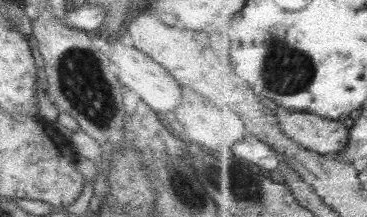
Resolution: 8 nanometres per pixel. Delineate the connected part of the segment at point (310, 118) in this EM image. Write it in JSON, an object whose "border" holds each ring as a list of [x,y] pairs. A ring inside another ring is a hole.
{"border":[[[271,105],[271,110],[273,106],[276,107],[276,110],[272,111],[275,112],[273,116],[277,116],[279,126],[287,134],[287,138],[291,138],[293,142],[301,144],[303,148],[327,156],[335,156],[337,153],[347,149],[350,128],[347,128],[342,121],[333,121],[319,115],[301,112],[299,109],[285,108],[278,105]]]}

